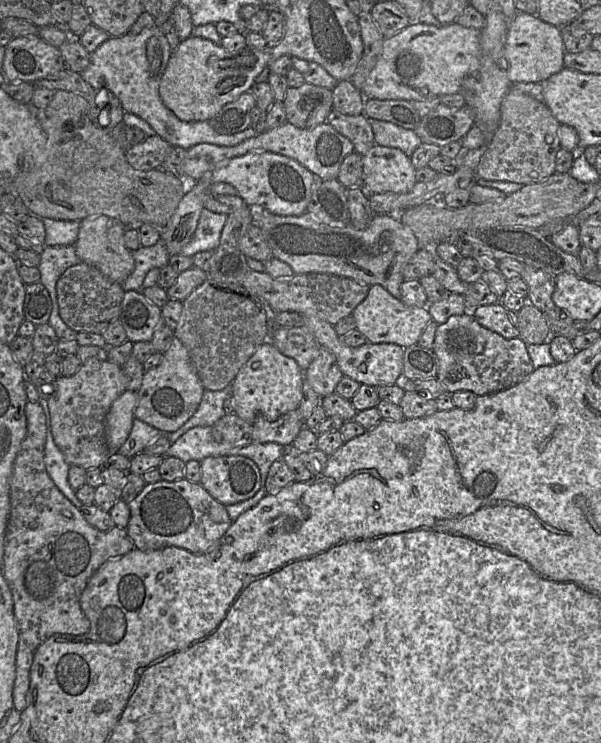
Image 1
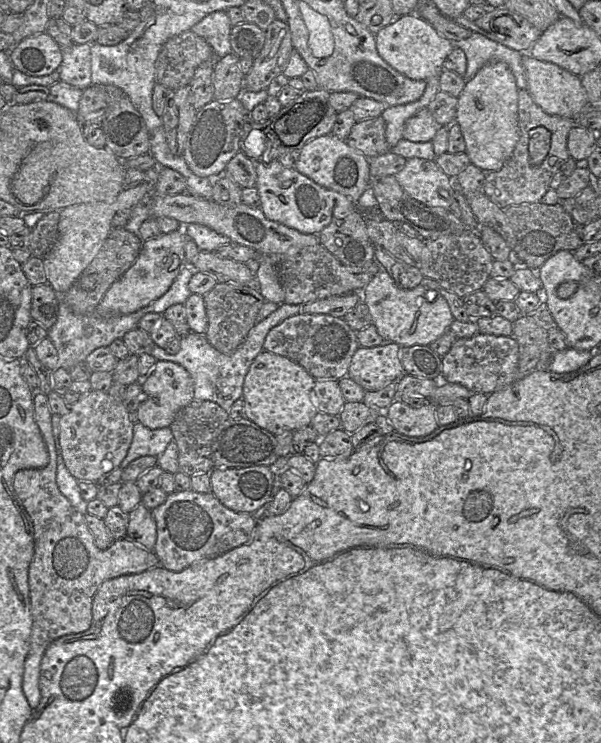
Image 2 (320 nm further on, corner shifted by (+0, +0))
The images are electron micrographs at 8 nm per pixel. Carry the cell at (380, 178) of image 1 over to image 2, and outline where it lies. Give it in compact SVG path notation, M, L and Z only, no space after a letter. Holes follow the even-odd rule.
M409 158L395 178L412 198L429 207L450 210L453 195L450 177L434 160Z

